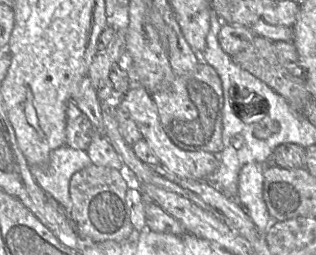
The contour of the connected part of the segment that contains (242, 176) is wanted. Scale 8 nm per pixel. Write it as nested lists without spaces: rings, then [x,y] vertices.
[[[257,162],[243,166],[238,176],[237,198],[262,236],[273,222],[263,200],[264,168],[265,164]]]

